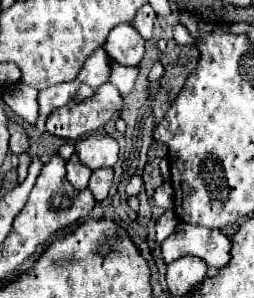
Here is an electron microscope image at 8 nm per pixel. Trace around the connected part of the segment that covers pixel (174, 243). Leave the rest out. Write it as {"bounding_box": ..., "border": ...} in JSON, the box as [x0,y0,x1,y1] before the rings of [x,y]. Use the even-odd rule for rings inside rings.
{"bounding_box":[162,223,230,269],"border":[[[178,223],[174,235],[162,241],[162,255],[166,263],[172,263],[184,255],[194,255],[206,261],[210,269],[220,269],[230,261],[230,239],[218,229]]]}

